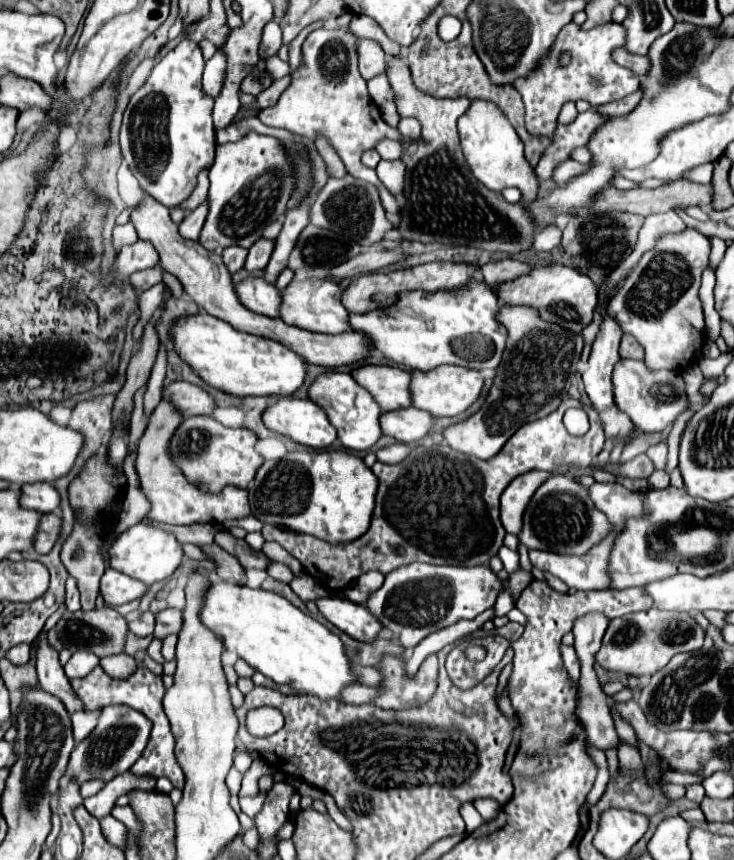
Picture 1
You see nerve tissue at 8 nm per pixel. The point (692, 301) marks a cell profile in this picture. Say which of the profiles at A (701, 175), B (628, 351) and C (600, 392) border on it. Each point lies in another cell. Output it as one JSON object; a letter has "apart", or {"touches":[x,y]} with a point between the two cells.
{"A":"apart","B":{"touches":[637,342]},"C":{"touches":[615,321]}}

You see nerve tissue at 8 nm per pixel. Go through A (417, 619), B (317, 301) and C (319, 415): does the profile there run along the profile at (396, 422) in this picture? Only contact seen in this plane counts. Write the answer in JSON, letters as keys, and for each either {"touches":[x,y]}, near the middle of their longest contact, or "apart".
{"A":"apart","B":"apart","C":"apart"}

